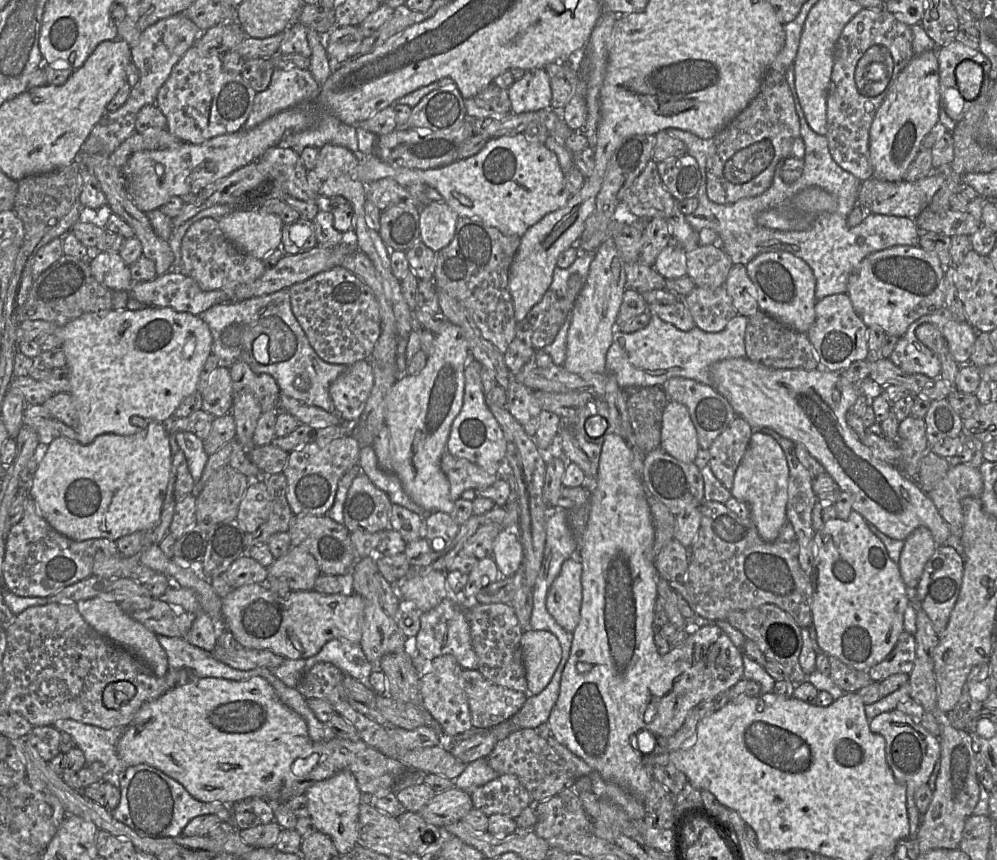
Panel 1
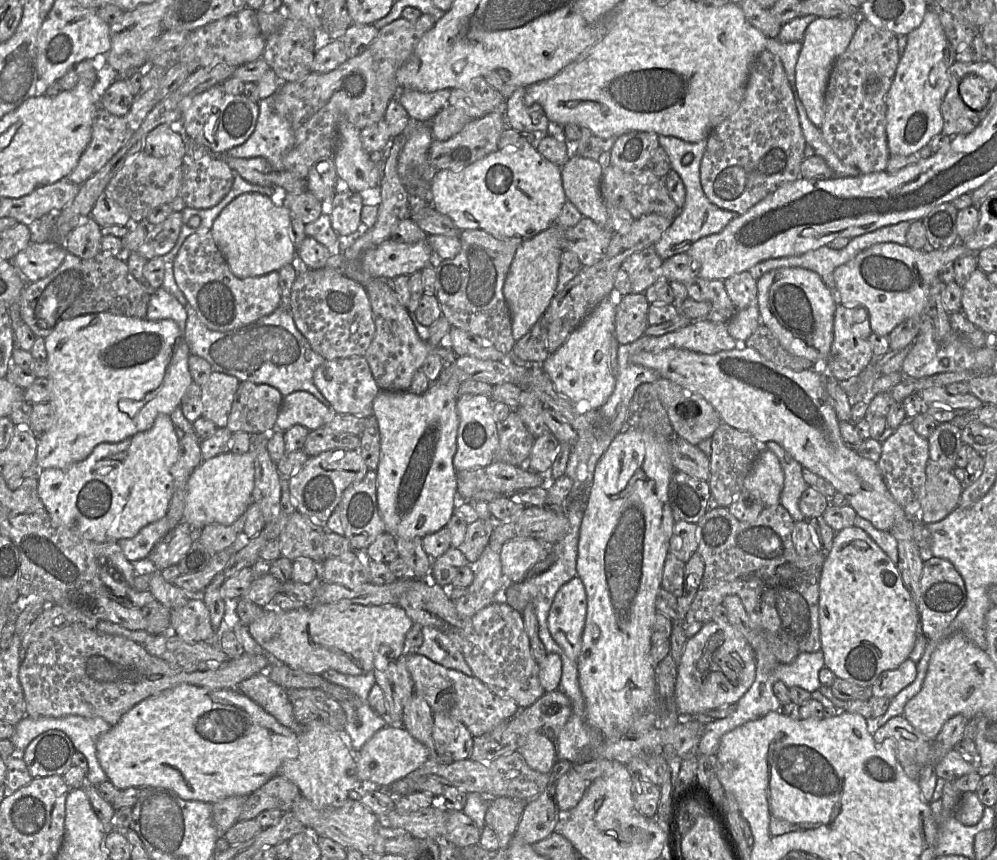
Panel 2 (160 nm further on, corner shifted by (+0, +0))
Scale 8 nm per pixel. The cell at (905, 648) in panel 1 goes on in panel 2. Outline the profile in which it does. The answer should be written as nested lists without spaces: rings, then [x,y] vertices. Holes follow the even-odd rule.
[[[909,657],[897,668],[882,672],[871,687],[877,697],[892,699],[902,689],[911,684],[917,674],[917,663]]]

